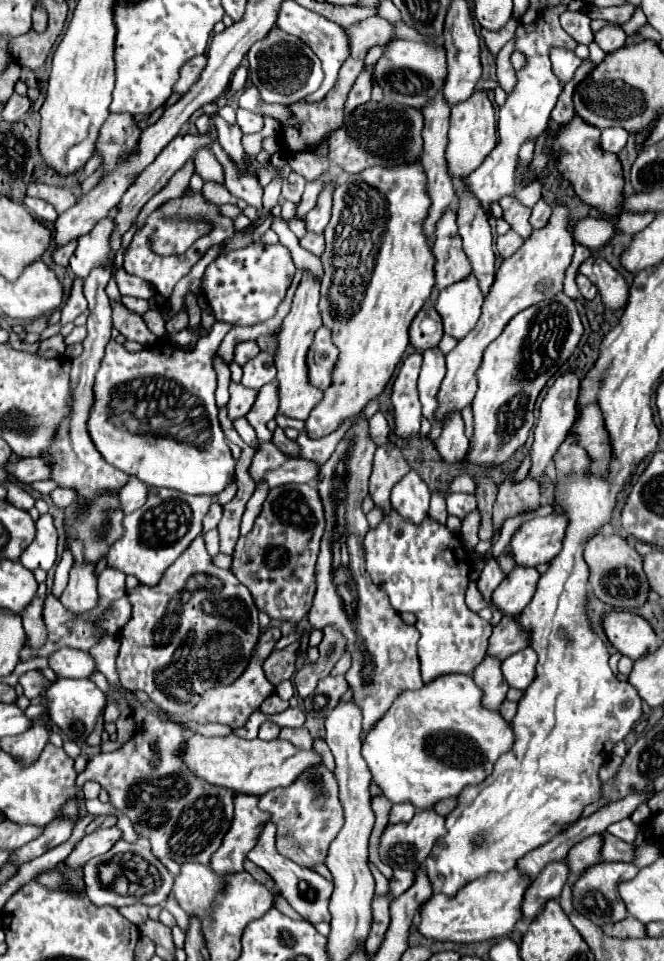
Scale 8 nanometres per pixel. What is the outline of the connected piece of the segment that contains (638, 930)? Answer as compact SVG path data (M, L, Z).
M628 915L626 919L622 919L620 923L612 923L612 925L606 925L602 927L602 931L610 937L616 937L616 939L634 939L634 937L646 937L646 925L640 923L636 917Z

